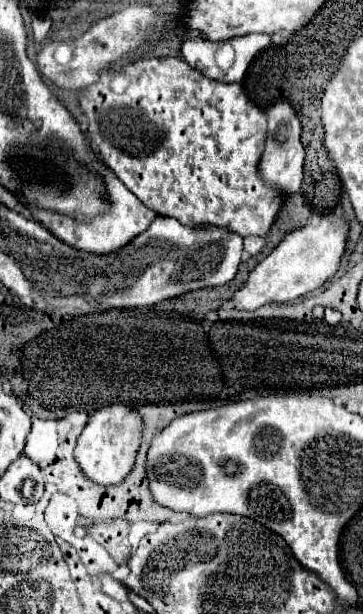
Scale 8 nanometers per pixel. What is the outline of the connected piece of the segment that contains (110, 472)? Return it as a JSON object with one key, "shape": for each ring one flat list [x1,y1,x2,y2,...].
{"shape":[[114,404,108,408,102,408,94,412,82,430,78,444,76,444,76,460,82,468,82,472,92,478,98,484,110,486,118,484,126,478,126,474,132,470,134,464,134,454,140,446,140,436,142,436,142,420,138,420,138,414,130,406]]}

